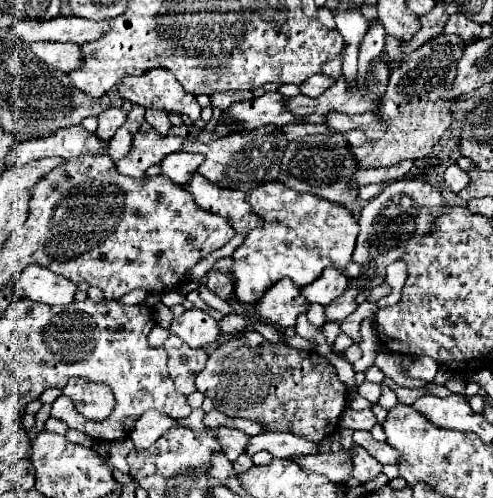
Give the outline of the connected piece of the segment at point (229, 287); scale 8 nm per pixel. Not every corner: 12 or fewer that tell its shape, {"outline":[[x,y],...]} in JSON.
{"outline":[[212,270],[206,286],[222,300],[234,294],[234,284],[222,272]]}

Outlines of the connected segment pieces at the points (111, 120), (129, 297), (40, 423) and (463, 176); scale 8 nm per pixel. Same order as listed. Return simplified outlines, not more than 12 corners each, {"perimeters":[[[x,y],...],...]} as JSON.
{"perimeters":[[[108,108],[98,116],[98,138],[110,140],[124,124],[124,108]],[[142,289],[128,292],[119,300],[124,305],[145,301],[148,292]],[[43,404],[35,415],[36,423],[29,433],[38,434],[44,430],[50,417],[51,404]],[[458,164],[448,166],[444,182],[454,194],[466,188],[468,174]]]}

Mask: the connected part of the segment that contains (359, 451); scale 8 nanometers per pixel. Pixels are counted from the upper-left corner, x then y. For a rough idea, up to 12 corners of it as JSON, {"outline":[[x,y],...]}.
{"outline":[[352,444],[352,476],[366,482],[382,472],[362,446]]}

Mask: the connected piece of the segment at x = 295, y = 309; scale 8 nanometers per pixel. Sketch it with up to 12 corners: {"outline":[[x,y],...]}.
{"outline":[[284,278],[254,304],[260,322],[288,328],[308,310],[300,288]]}

